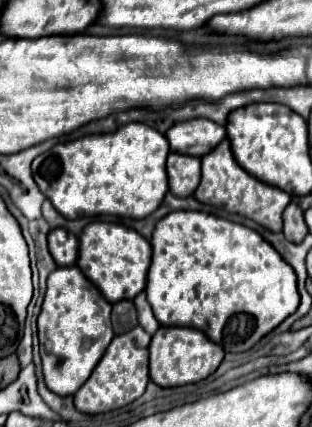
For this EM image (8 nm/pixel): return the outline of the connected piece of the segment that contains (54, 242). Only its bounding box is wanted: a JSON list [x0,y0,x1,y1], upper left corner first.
[49,228,77,266]

